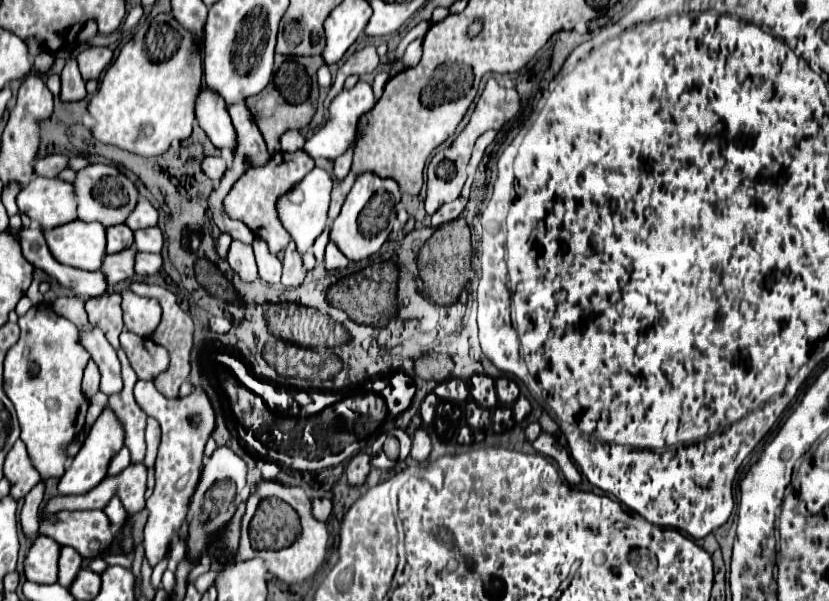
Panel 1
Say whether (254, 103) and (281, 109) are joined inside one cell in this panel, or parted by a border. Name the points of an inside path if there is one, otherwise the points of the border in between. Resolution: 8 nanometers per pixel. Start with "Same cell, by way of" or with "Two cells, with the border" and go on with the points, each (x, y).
Same cell, by way of (267, 105)

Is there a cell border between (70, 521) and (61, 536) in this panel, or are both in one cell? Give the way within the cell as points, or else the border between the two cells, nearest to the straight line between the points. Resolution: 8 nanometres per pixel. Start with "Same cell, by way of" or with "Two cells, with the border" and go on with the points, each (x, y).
Same cell, by way of (61, 528)

